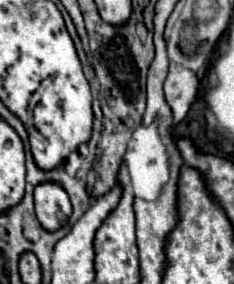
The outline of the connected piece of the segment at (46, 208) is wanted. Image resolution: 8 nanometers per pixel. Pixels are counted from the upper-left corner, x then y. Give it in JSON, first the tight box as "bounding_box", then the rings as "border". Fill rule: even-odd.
{"bounding_box":[34,180,72,230],"border":[[[46,180],[34,188],[34,208],[40,224],[46,230],[58,230],[72,214],[72,204],[60,182]]]}

